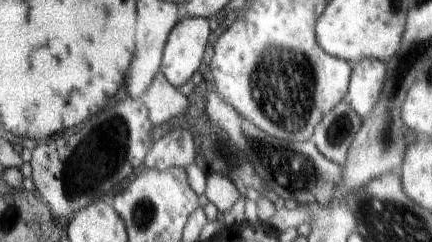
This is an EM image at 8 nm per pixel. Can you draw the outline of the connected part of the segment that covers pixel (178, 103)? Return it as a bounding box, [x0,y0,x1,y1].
[143,70,190,126]

